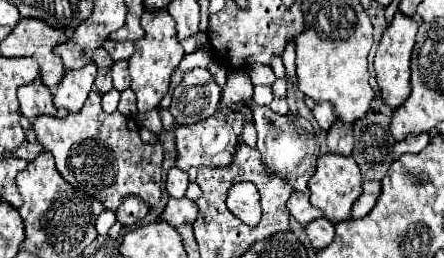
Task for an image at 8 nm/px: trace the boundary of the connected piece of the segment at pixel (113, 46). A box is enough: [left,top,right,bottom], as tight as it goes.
[102,38,134,60]

